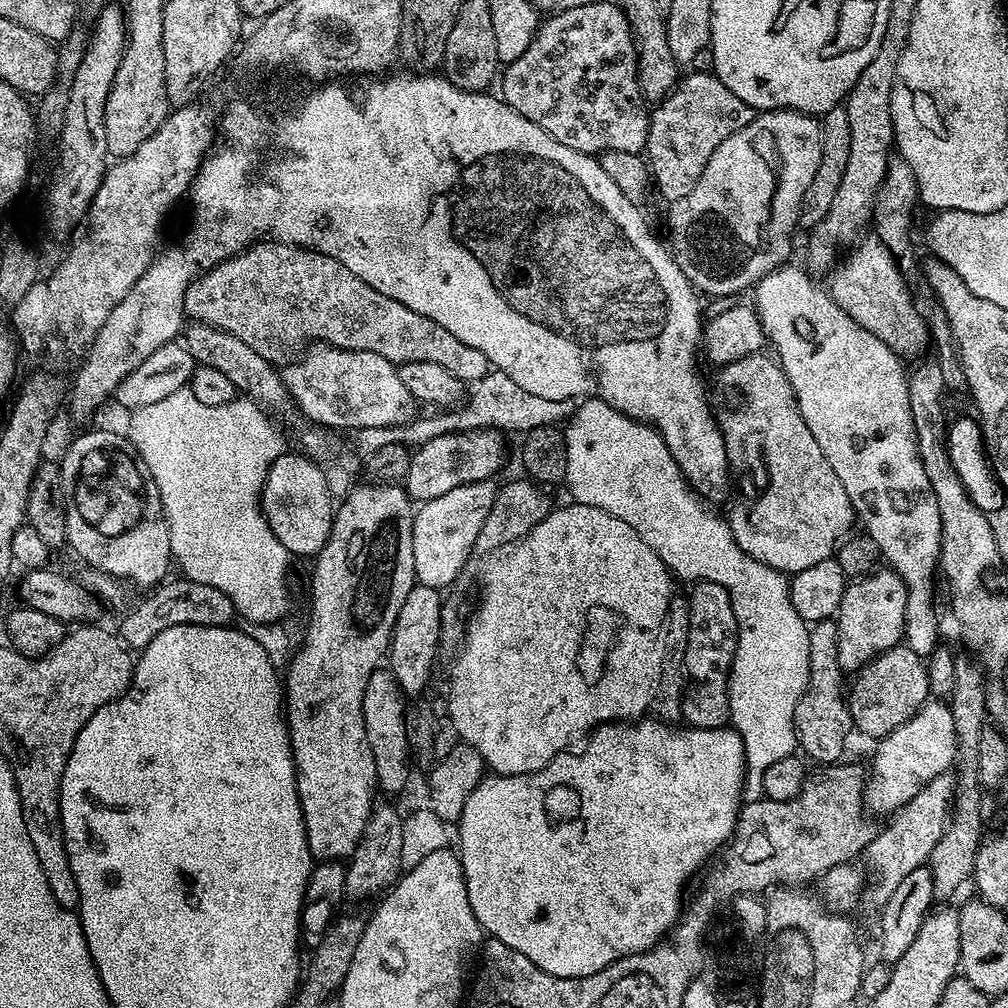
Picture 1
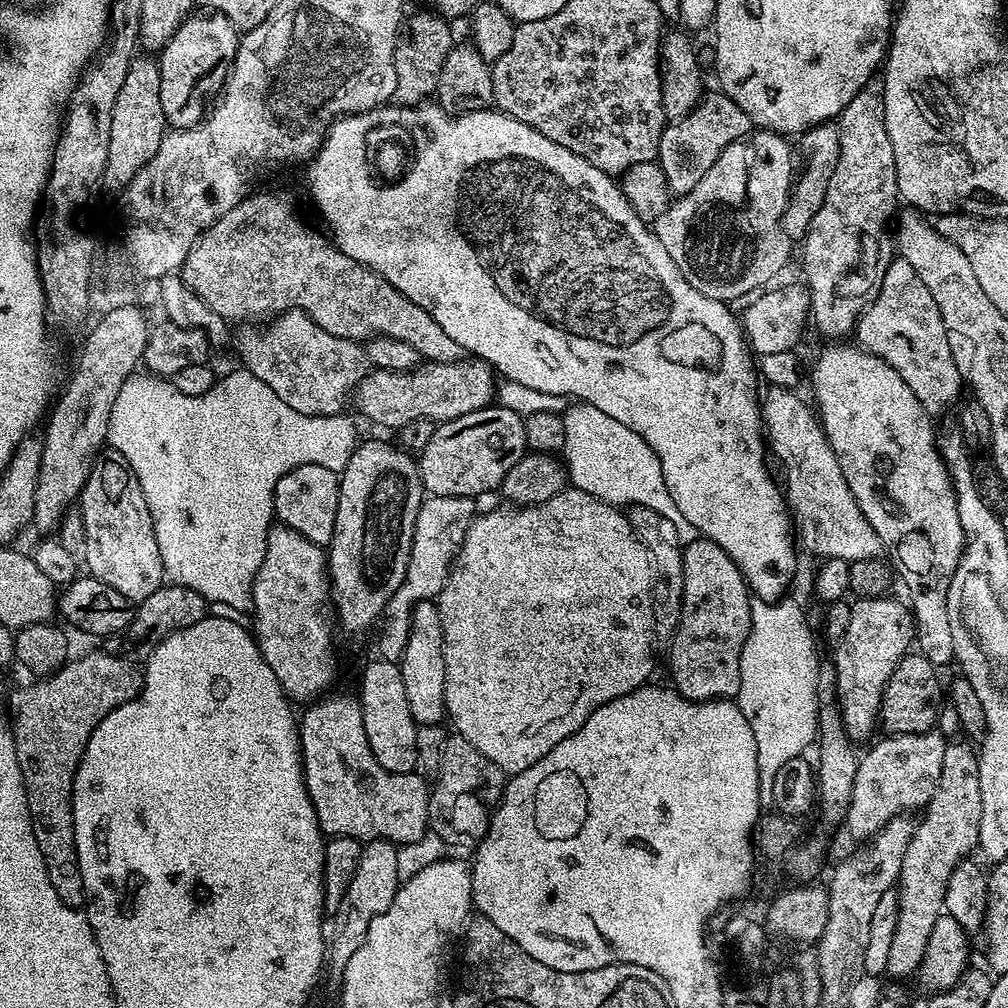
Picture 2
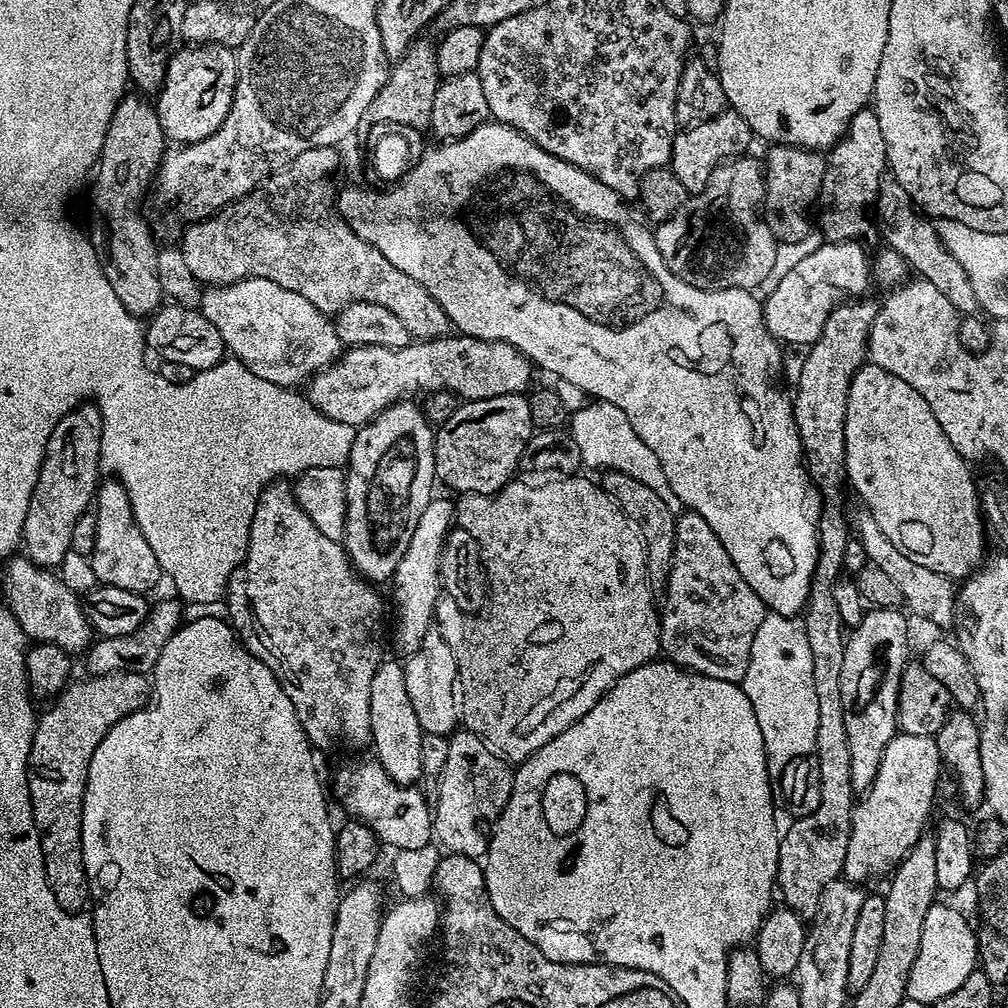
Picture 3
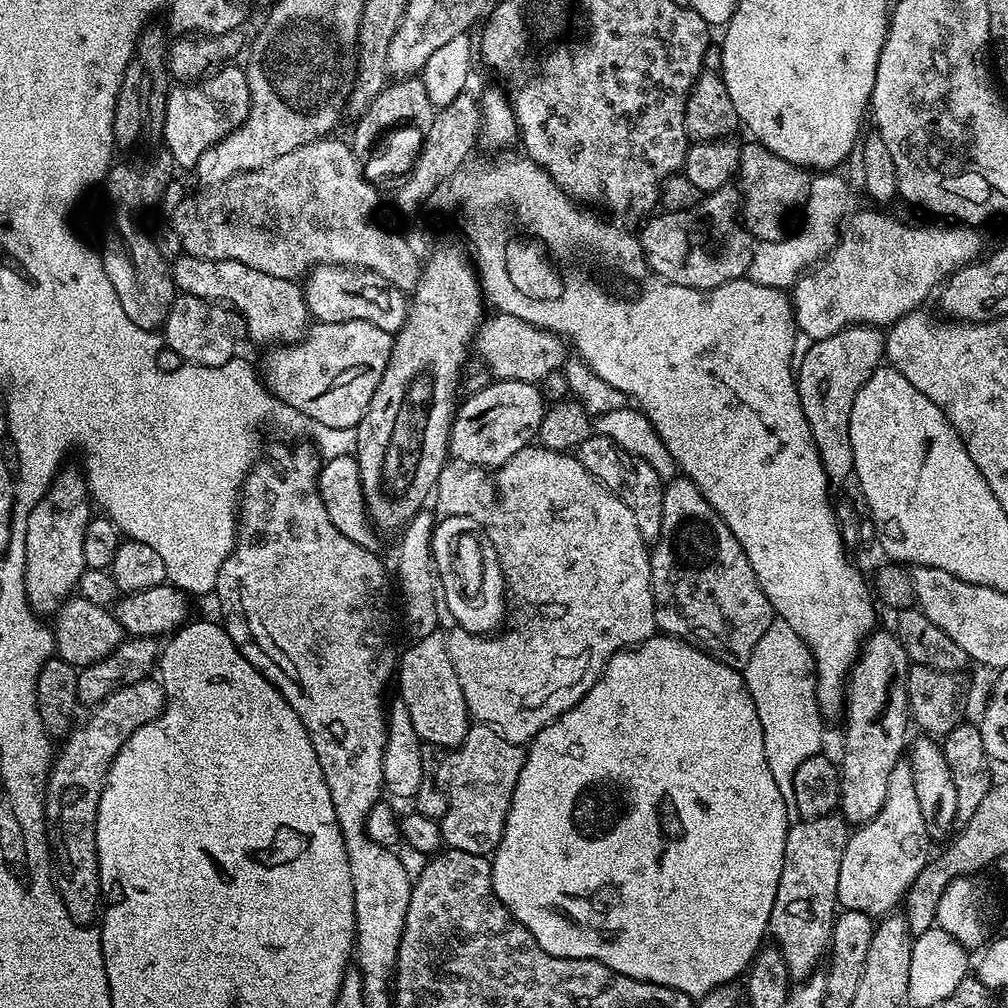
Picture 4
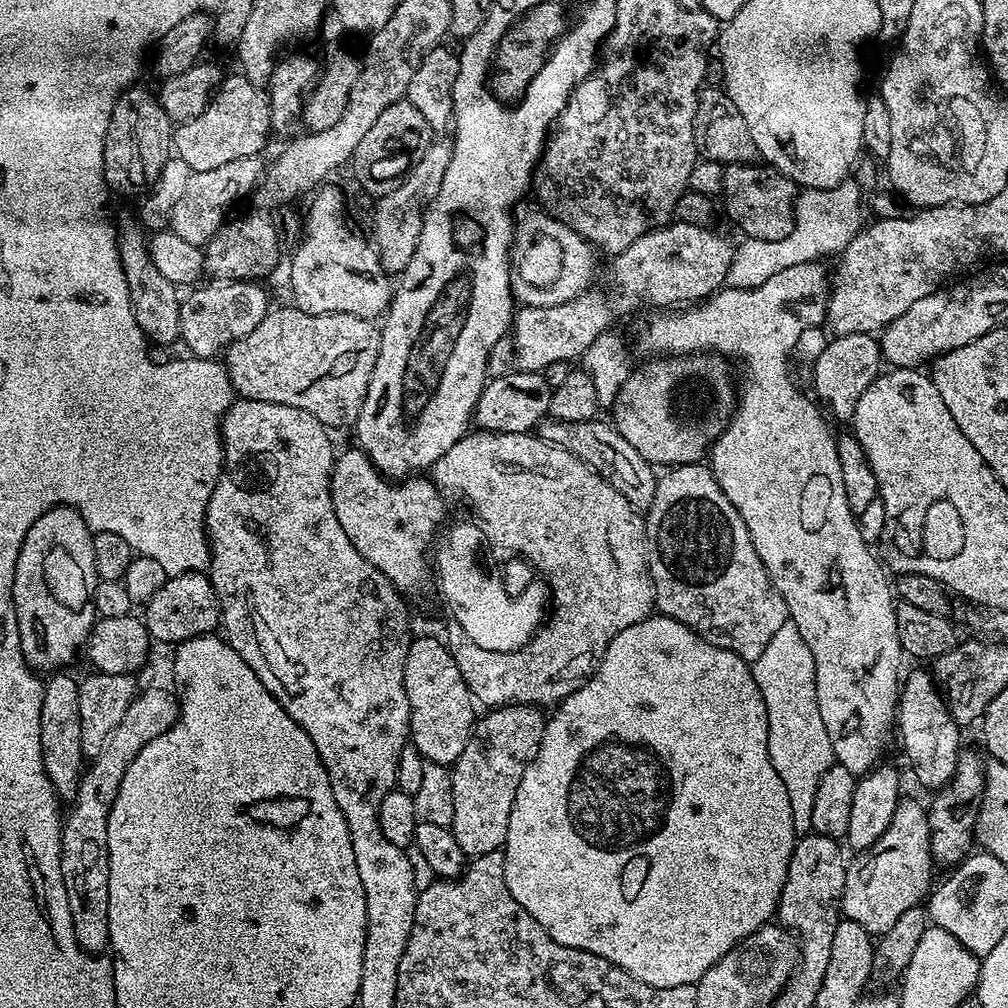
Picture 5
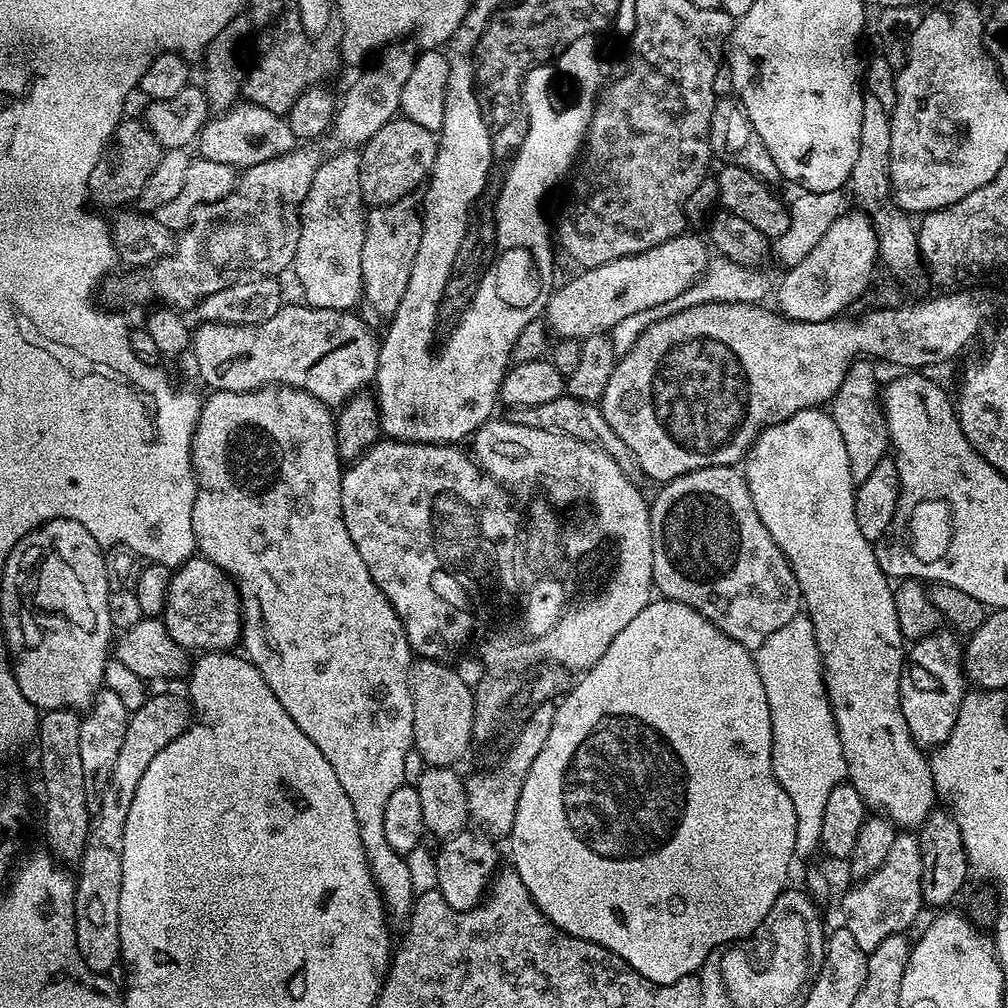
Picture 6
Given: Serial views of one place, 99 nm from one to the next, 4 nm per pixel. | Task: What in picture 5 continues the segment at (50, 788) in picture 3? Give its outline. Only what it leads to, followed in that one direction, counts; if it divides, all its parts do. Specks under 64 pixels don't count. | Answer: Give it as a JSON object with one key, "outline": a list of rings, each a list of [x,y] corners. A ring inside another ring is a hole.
{"outline":[[[148,688],[139,693],[136,699],[130,702],[126,714],[103,748],[97,751],[94,759],[85,767],[80,785],[74,799],[71,801],[72,809],[67,809],[62,820],[60,830],[60,865],[62,866],[62,878],[66,886],[66,898],[70,906],[70,918],[74,926],[74,934],[78,946],[89,954],[100,954],[109,947],[108,942],[108,883],[110,882],[110,866],[108,865],[108,843],[106,842],[106,830],[108,829],[108,811],[112,808],[114,798],[118,794],[118,786],[122,786],[122,778],[134,762],[138,750],[146,746],[146,742],[154,742],[158,734],[166,734],[170,726],[174,726],[180,718],[179,703],[171,691],[164,688]]]}

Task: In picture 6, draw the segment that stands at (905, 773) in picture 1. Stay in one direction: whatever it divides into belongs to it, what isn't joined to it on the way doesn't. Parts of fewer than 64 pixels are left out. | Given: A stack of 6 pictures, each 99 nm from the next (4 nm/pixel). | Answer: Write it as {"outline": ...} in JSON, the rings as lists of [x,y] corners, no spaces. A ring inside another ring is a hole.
{"outline":[[[897,835],[886,862],[878,866],[869,876],[863,877],[844,896],[843,927],[854,934],[858,946],[865,954],[872,952],[886,938],[904,934],[914,922],[920,908],[925,907],[922,894],[922,852],[920,841],[915,835]]]}

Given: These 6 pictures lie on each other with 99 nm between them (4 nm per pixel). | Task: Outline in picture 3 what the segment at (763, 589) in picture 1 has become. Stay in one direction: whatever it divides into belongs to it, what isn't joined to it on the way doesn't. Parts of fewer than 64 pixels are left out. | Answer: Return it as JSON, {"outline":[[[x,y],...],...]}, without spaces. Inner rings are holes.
{"outline":[[[605,400],[588,402],[577,412],[571,413],[570,431],[574,442],[578,442],[580,459],[585,465],[599,470],[611,470],[630,474],[632,478],[638,478],[638,482],[646,482],[650,490],[654,490],[662,497],[673,510],[681,507],[678,494],[670,490],[666,482],[666,474],[662,474],[662,462],[658,462],[654,450],[634,434],[634,426],[630,426],[630,418],[618,406],[614,406]],[[768,612],[754,634],[754,646],[750,646],[750,662],[742,681],[746,698],[754,706],[758,726],[762,730],[762,742],[768,759],[768,775],[779,778],[782,770],[794,758],[810,756],[816,750],[818,734],[818,694],[814,694],[814,658],[810,655],[810,641],[806,638],[803,619],[783,616],[777,612]]]}

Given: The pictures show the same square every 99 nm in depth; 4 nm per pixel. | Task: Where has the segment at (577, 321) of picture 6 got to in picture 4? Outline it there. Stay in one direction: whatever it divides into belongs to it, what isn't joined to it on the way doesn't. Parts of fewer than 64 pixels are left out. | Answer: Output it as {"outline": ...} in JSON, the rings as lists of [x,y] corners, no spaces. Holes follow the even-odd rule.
{"outline":[[[729,186],[720,188],[717,192],[707,193],[700,203],[692,208],[683,208],[681,212],[661,211],[660,216],[656,215],[649,215],[643,221],[644,229],[639,229],[638,232],[640,245],[648,257],[652,271],[666,277],[673,284],[691,288],[717,288],[731,280],[747,277],[748,268],[752,264],[754,241],[744,228],[739,187]],[[505,312],[489,315],[474,337],[475,355],[484,361],[485,367],[496,380],[521,380],[536,384],[546,378],[546,374],[563,369],[566,359],[564,348],[565,341],[556,333],[530,322],[522,322],[522,318],[514,318]]]}

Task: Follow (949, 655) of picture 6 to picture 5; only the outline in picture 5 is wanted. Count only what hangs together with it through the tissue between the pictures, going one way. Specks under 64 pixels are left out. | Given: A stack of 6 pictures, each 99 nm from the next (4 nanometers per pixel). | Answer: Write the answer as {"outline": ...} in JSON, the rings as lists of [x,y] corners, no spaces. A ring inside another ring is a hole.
{"outline":[[[916,666],[912,673],[903,677],[898,688],[896,701],[895,727],[900,732],[900,744],[904,747],[904,756],[916,775],[916,780],[924,788],[937,790],[954,774],[955,763],[962,749],[960,743],[961,725],[953,720],[948,701],[942,695],[932,673],[927,667]]]}

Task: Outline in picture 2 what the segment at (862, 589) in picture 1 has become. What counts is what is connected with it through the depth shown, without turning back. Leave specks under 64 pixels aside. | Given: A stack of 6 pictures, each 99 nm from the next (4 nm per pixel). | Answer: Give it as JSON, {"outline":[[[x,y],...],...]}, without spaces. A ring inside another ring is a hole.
{"outline":[[[891,595],[875,596],[874,598],[860,598],[851,605],[850,622],[840,641],[834,644],[836,660],[836,702],[840,706],[840,717],[848,731],[848,739],[853,742],[864,740],[872,731],[877,731],[880,719],[880,703],[882,694],[886,690],[886,682],[890,682],[890,674],[902,662],[904,656],[909,655],[912,635],[918,632],[918,625],[910,611],[909,605],[900,600],[891,600]]]}

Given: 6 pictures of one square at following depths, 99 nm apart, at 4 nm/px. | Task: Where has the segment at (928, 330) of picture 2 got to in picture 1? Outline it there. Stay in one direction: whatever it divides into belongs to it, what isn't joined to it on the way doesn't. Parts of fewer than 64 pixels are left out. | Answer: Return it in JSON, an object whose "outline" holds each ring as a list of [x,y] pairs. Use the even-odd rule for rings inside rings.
{"outline":[[[879,242],[871,243],[862,245],[853,256],[848,257],[844,262],[842,260],[831,271],[830,291],[832,297],[834,302],[838,302],[838,306],[842,306],[842,310],[846,310],[846,314],[850,314],[850,318],[854,318],[854,322],[858,322],[858,326],[870,330],[870,334],[874,334],[874,338],[882,338],[882,342],[886,342],[886,346],[890,346],[890,350],[894,350],[897,356],[901,358],[916,356],[923,348],[924,343],[926,345],[929,343],[929,331],[922,319],[922,314],[920,318],[920,312],[916,309],[915,302],[912,301],[912,292],[908,289],[907,282],[904,281],[905,273],[896,257],[886,245]]]}

